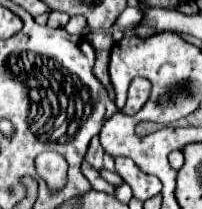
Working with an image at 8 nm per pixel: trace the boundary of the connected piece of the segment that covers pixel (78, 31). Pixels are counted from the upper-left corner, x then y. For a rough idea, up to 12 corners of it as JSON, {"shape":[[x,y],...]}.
{"shape":[[72,16],[66,32],[84,36],[86,22],[82,16]]}

